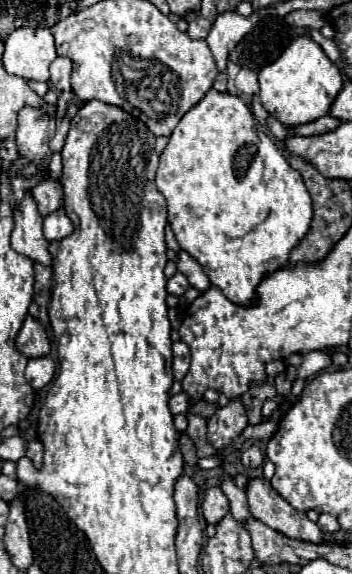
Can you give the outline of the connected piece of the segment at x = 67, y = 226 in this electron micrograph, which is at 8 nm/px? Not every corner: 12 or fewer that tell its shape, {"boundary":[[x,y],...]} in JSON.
{"boundary":[[64,209],[44,217],[44,237],[62,241],[74,225]]}

